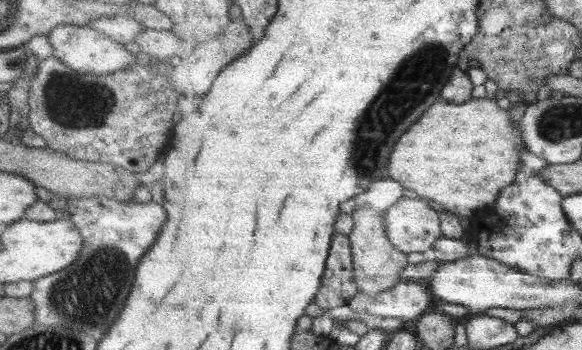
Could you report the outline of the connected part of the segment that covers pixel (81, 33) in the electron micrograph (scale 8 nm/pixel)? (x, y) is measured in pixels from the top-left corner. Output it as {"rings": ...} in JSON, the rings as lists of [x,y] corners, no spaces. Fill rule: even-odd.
{"rings":[[[57,25],[46,34],[46,37],[52,48],[52,55],[71,70],[81,72],[81,74],[113,74],[113,72],[123,70],[133,62],[133,57],[135,57],[135,54],[127,51],[123,44],[85,25]]]}

